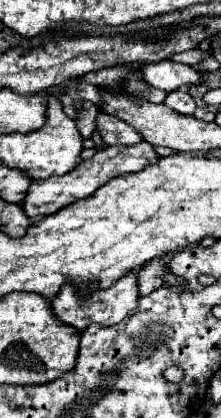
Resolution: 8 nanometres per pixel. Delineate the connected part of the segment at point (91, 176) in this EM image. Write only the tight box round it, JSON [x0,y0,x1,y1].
[21,141,157,219]

